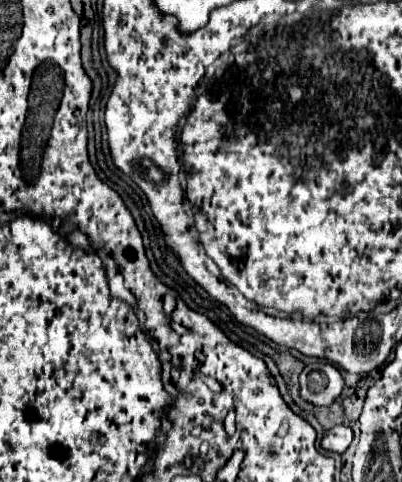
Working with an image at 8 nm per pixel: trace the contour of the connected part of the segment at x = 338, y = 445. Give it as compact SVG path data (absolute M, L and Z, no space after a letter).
M334 426L332 430L326 432L326 436L322 438L322 448L330 450L330 452L338 452L342 454L348 446L350 446L354 434L350 426Z

